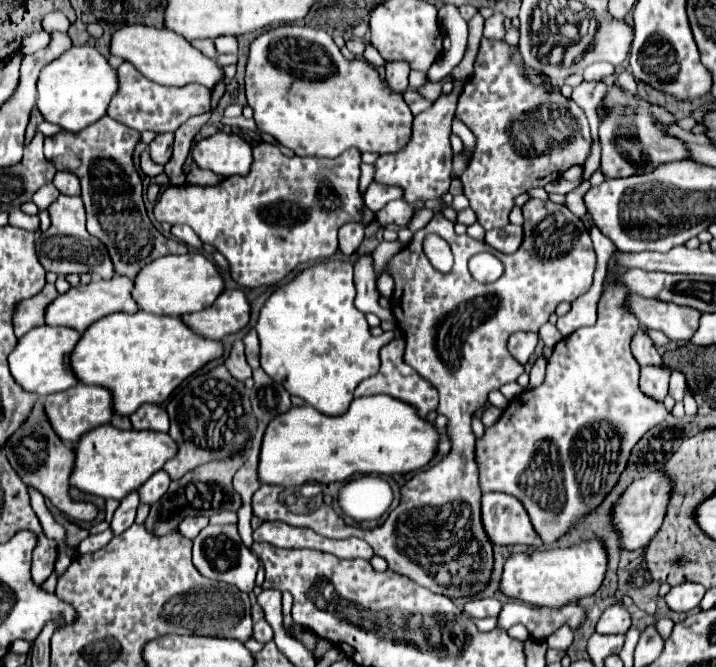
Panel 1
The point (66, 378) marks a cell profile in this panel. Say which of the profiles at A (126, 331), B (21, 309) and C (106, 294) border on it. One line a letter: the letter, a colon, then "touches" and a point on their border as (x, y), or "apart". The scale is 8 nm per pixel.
A: touches (69, 359)
B: touches (30, 330)
C: touches (63, 326)

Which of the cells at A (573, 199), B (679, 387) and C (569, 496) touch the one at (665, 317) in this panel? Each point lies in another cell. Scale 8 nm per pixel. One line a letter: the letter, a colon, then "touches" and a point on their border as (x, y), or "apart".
A: apart
B: apart
C: touches (631, 312)

